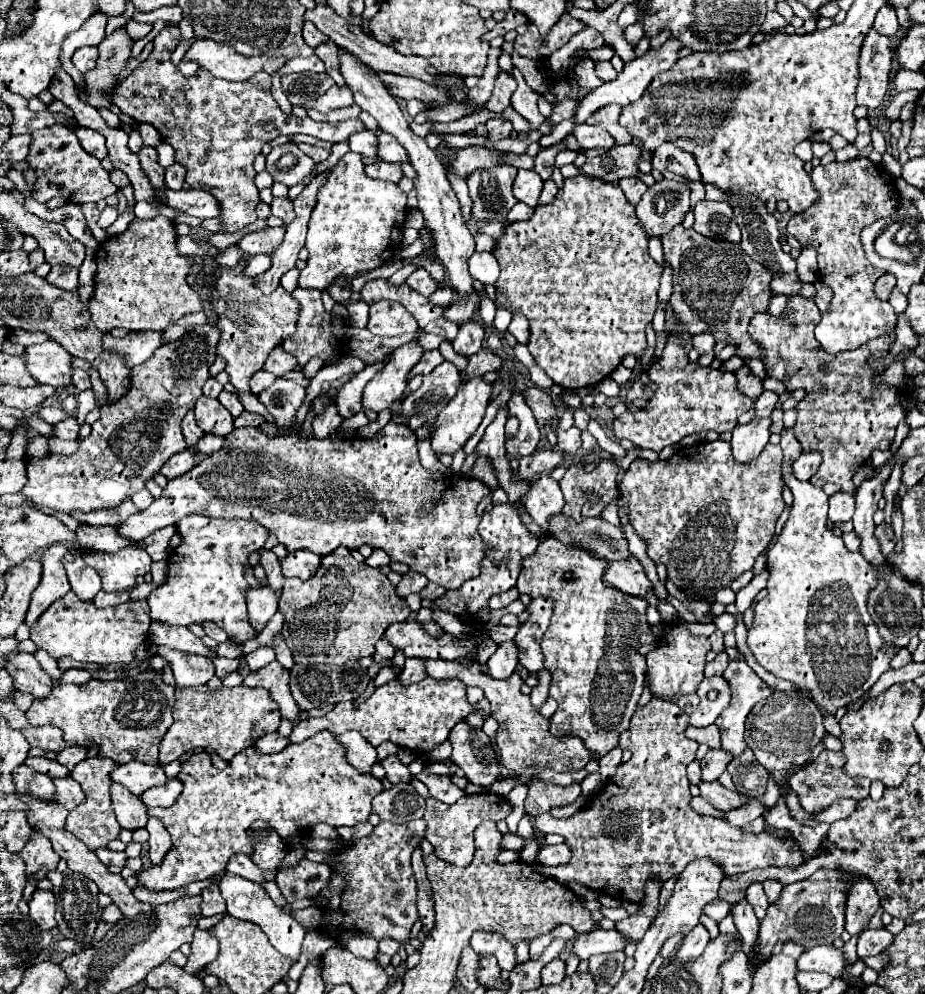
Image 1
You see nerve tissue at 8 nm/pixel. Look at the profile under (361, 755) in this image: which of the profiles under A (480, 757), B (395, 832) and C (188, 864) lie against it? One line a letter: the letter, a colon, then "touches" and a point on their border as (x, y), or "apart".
A: apart
B: apart
C: touches (347, 759)

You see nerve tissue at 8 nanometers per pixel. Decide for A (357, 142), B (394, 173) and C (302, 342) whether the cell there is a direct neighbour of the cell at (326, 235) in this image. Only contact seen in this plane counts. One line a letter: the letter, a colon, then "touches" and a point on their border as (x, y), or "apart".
A: touches (356, 153)
B: touches (377, 178)
C: touches (308, 289)

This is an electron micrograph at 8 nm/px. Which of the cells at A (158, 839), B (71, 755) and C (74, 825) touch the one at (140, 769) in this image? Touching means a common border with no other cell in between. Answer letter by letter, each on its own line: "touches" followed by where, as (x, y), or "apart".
A: apart
B: apart
C: touches (111, 771)

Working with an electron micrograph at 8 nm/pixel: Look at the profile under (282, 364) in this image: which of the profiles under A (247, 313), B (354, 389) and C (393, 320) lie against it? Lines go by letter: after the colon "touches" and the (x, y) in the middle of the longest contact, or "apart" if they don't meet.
A: touches (267, 355)
B: apart
C: apart

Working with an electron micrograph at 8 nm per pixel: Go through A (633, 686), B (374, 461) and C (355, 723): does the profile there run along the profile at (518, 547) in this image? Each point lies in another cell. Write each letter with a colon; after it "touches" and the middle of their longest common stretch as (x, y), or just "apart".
A: touches (524, 561)
B: touches (481, 559)
C: apart

